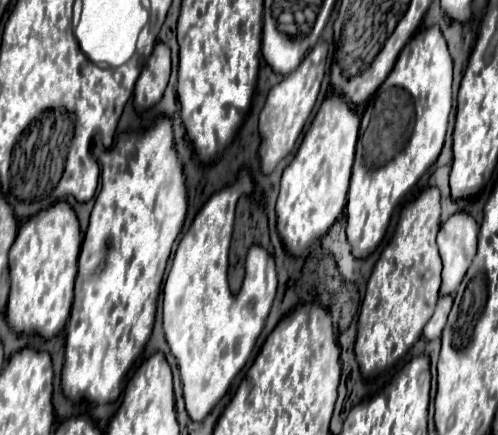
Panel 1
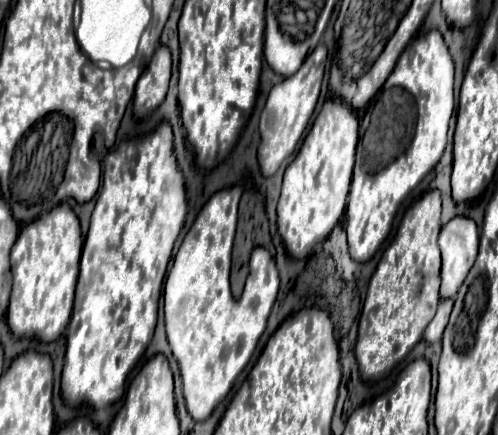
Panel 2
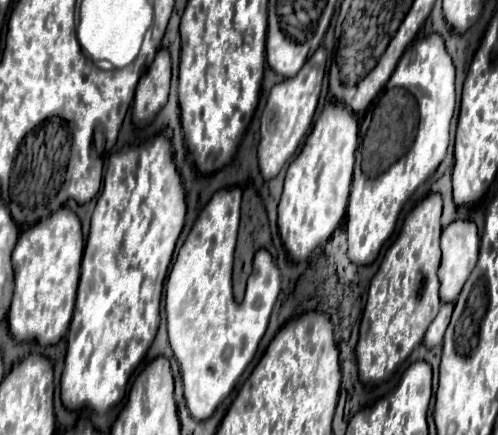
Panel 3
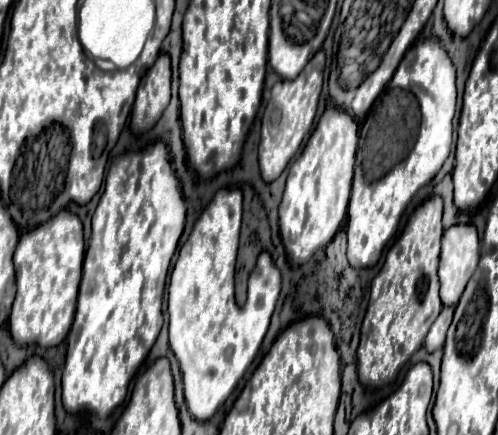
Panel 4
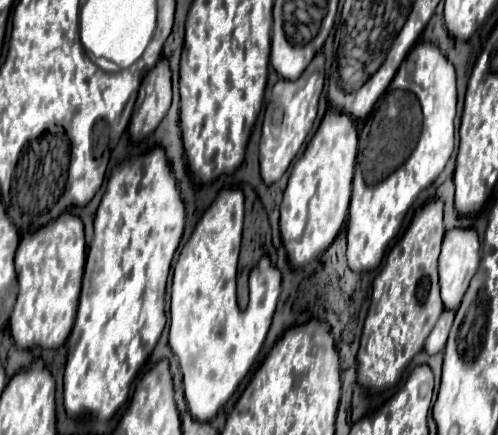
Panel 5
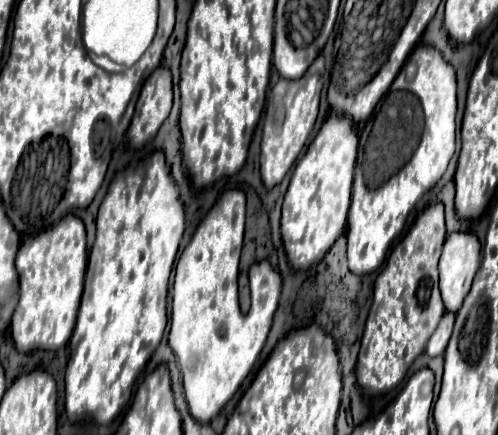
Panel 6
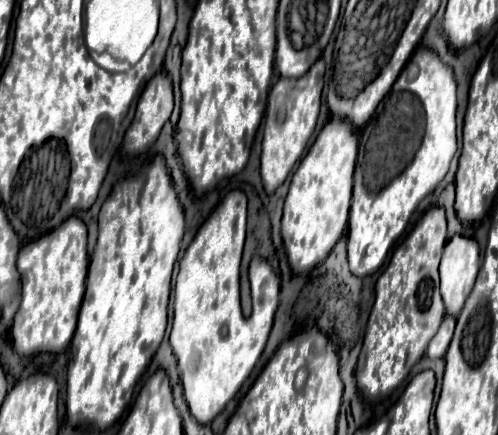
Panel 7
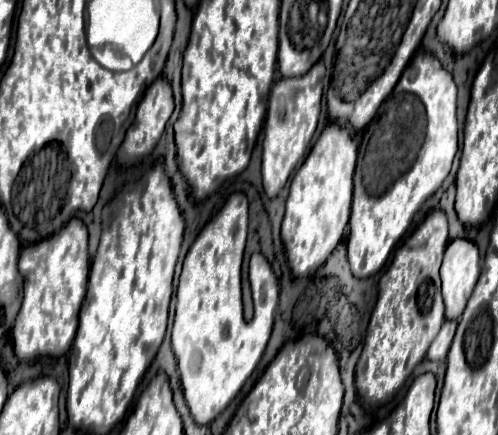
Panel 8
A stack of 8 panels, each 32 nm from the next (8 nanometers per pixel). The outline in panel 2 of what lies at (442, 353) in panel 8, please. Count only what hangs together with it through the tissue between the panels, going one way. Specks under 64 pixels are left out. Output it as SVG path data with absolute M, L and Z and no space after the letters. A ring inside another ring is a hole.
M440 300L440 308L434 316L434 320L428 324L426 332L424 332L424 340L426 344L434 344L434 342L440 342L442 340L442 334L444 334L444 328L448 324L448 318L450 318L450 312L452 312L452 300Z

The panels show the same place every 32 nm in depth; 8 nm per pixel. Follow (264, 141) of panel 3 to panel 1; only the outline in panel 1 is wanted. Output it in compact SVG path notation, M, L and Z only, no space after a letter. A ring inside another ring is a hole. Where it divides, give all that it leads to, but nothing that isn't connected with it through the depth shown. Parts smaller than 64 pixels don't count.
M320 40L308 52L308 56L302 60L300 68L296 68L296 72L288 74L280 84L276 84L270 90L264 108L260 113L262 142L258 154L260 154L262 174L272 174L274 168L278 166L278 162L284 160L292 152L298 136L302 134L302 130L304 130L304 126L306 126L306 122L312 114L312 108L316 104L318 92L320 92L320 84L322 84L322 78L324 78L324 66L326 66L326 54L328 54L328 44Z

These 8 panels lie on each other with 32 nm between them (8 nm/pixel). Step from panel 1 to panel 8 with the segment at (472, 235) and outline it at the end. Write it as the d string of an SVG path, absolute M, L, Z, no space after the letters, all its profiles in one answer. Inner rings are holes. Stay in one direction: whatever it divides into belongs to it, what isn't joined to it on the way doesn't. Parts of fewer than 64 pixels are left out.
M452 240L440 268L446 320L458 320L480 276L480 256L474 242Z

